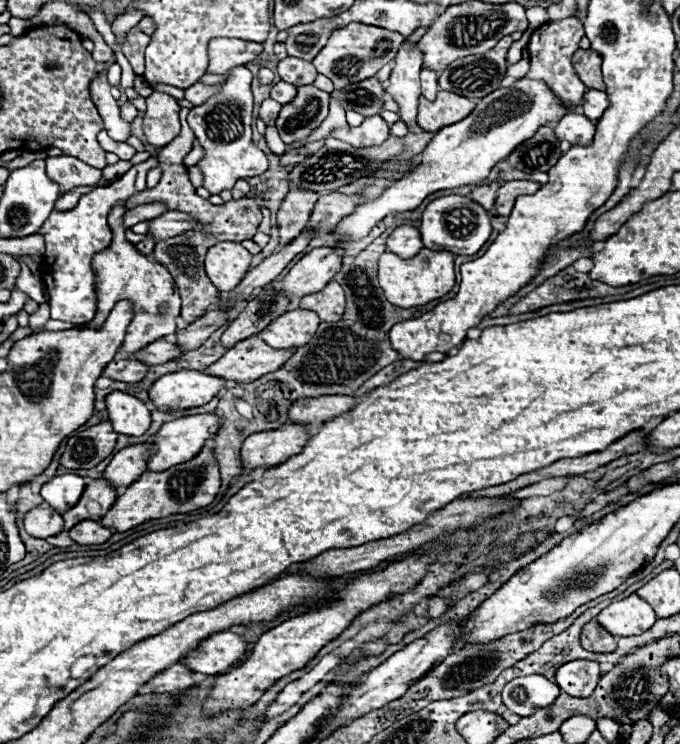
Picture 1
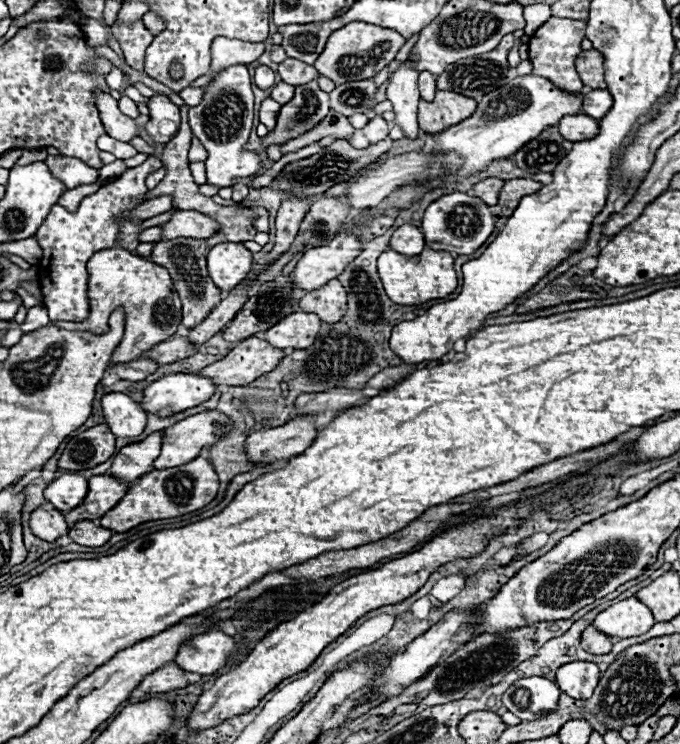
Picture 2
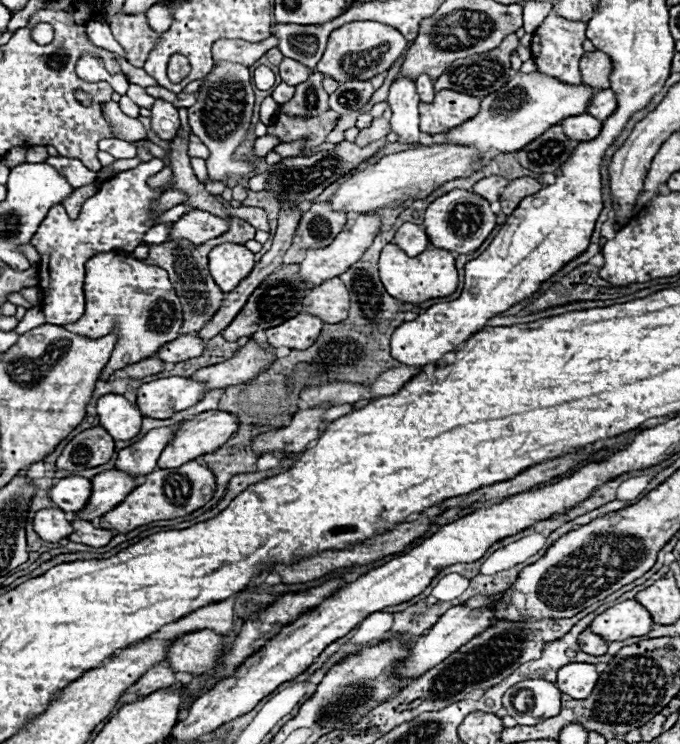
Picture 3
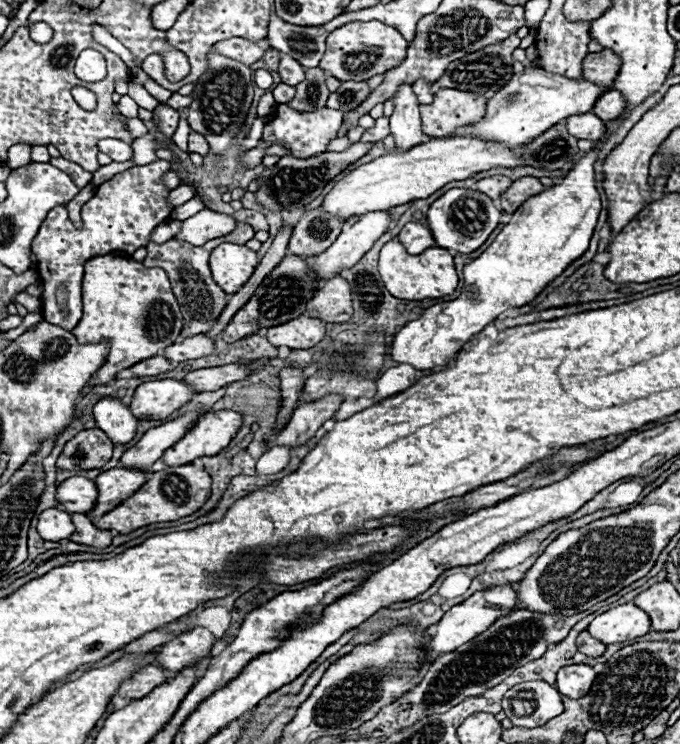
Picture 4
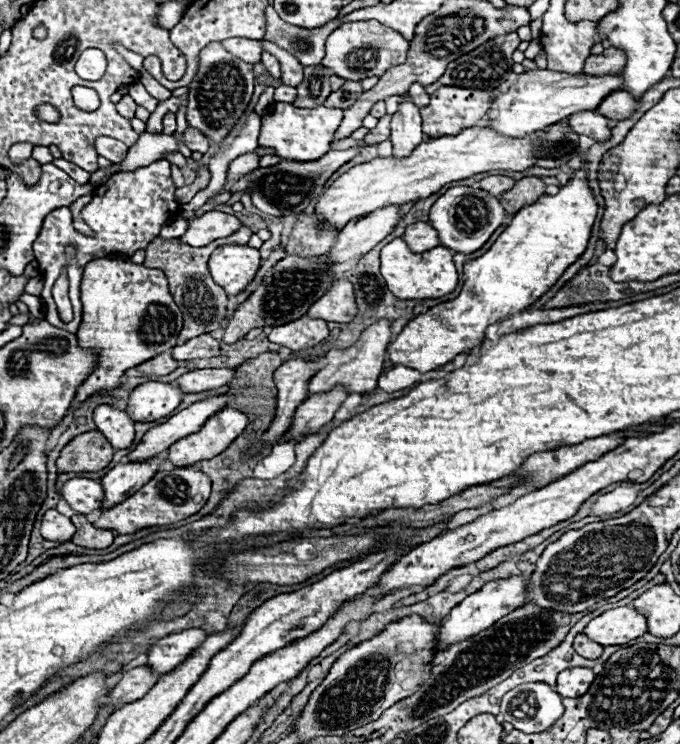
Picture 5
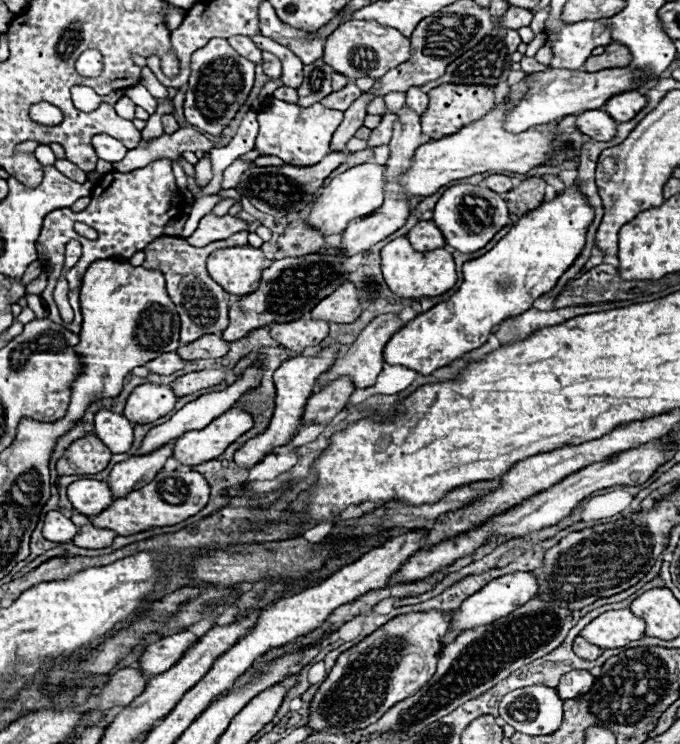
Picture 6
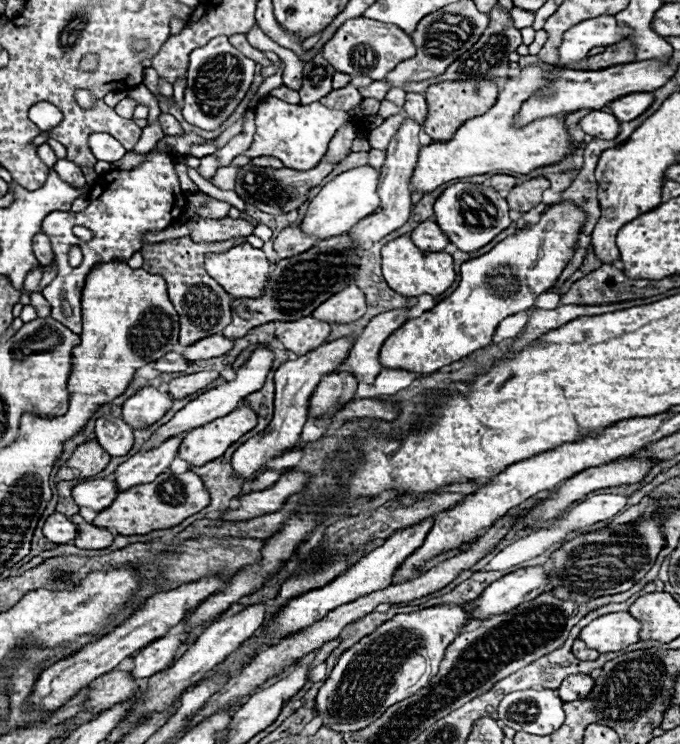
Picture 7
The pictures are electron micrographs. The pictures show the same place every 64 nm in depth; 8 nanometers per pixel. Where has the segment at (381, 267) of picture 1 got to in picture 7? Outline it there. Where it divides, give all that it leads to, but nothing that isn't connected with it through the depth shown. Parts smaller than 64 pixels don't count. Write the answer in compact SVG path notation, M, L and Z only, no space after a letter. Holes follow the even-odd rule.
M404 234L404 236L388 242L382 248L382 272L384 272L384 280L388 282L388 286L402 296L420 296L420 294L440 296L442 292L446 292L452 286L452 282L456 278L450 254L424 252L414 246L414 242L410 240L410 234Z

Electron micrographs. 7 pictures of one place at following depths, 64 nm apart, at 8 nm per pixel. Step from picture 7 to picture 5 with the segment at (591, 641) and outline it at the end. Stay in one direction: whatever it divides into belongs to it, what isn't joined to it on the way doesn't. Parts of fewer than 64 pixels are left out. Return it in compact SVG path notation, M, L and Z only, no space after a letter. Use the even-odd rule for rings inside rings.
M620 606L590 620L584 632L590 640L598 640L602 646L622 646L646 634L646 618L632 606Z

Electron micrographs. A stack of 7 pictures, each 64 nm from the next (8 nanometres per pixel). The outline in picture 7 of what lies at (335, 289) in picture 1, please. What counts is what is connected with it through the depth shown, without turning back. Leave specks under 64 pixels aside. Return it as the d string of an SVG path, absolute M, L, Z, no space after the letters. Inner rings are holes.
M352 284L346 290L334 294L330 300L322 302L312 316L322 322L344 324L362 318L364 312L366 312L366 296L358 286Z

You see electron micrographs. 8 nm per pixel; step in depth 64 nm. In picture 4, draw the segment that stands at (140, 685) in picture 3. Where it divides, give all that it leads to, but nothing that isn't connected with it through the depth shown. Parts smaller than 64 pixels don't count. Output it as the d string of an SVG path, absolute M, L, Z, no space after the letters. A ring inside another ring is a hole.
M152 664L144 666L142 670L134 672L126 682L122 682L122 686L118 688L118 696L130 698L130 700L144 698L146 694L152 692L152 688L162 684L166 678L168 678L168 674L162 668L152 666Z

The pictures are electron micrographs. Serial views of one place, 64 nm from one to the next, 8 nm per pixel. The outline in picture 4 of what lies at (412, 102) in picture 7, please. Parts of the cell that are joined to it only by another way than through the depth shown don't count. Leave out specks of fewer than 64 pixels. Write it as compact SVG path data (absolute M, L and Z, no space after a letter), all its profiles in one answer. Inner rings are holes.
M418 80L418 82L412 84L412 90L414 90L414 94L416 94L416 98L418 98L420 104L430 104L432 94L430 94L430 84L428 82Z

